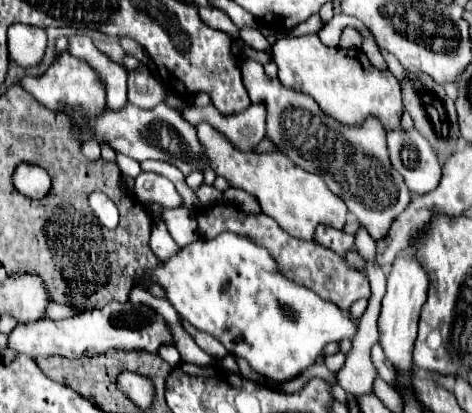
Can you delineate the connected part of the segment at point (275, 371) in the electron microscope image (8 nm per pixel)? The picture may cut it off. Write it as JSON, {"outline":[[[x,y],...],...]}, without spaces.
{"outline":[[[223,232],[213,240],[195,240],[185,246],[179,254],[163,262],[163,266],[149,270],[141,286],[145,288],[153,282],[165,288],[167,300],[195,328],[215,336],[231,354],[245,358],[255,372],[277,382],[291,380],[315,364],[321,358],[325,344],[351,338],[357,332],[357,326],[349,320],[349,312],[339,310],[335,304],[319,298],[305,286],[287,280],[277,270],[273,256],[265,248],[233,232]]]}

